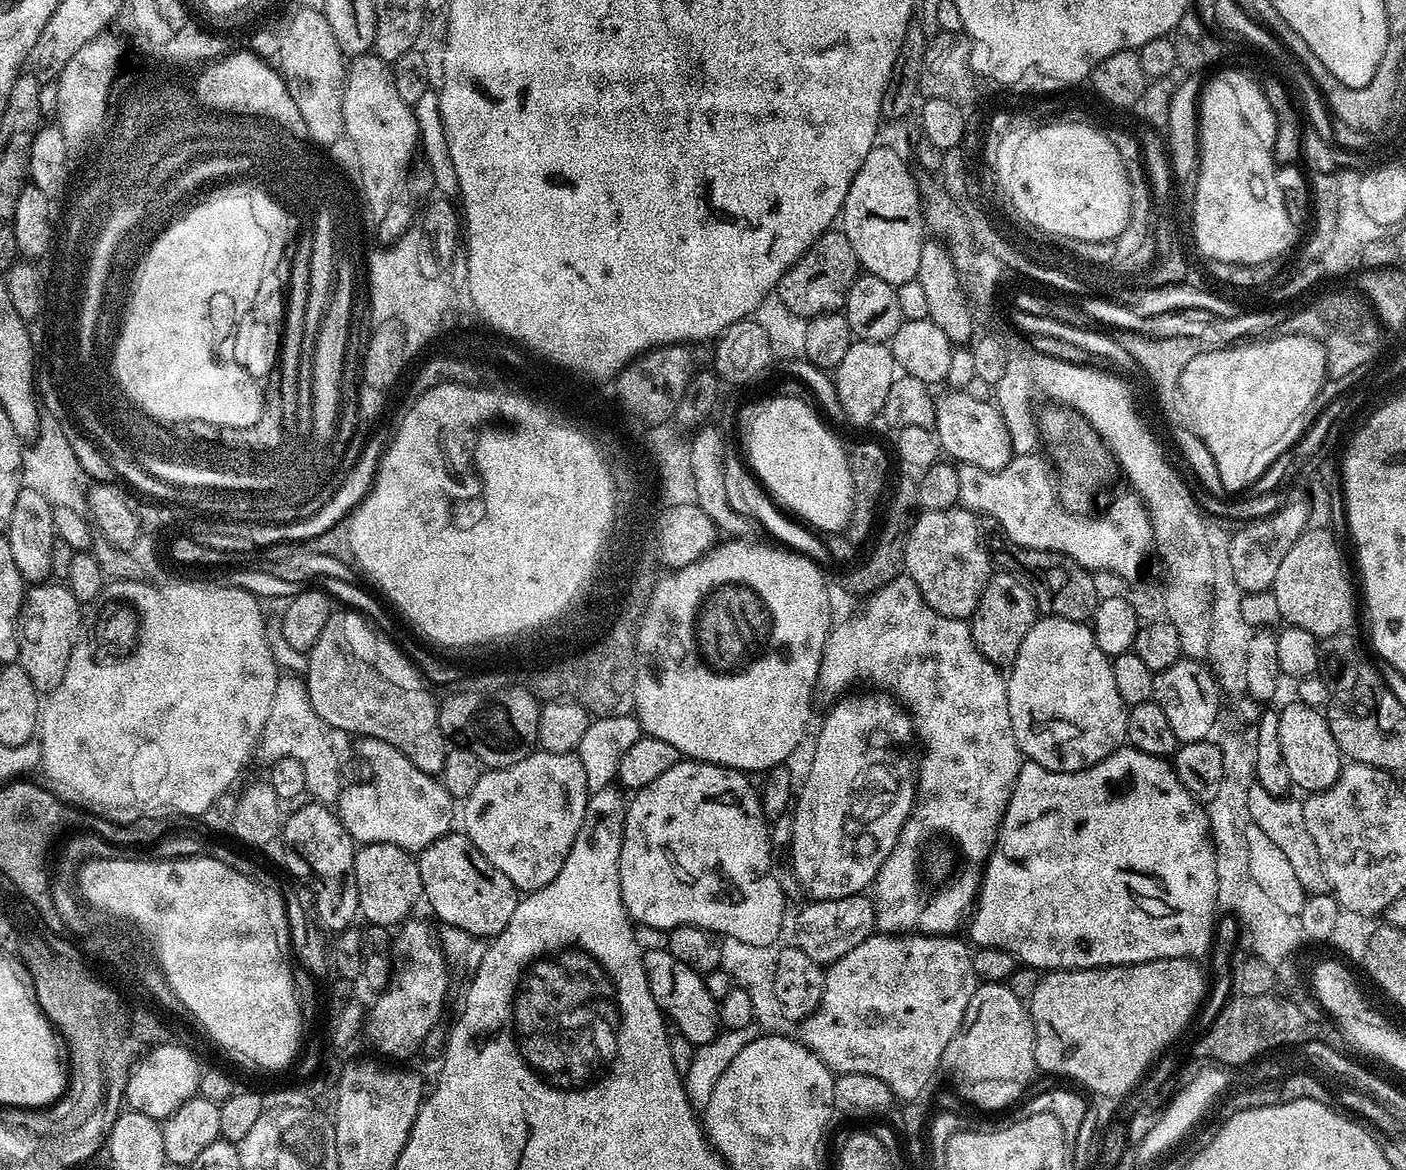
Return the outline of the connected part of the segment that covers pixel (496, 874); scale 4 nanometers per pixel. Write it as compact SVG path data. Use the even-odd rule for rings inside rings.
M449 834L438 838L424 851L419 853L420 873L424 887L423 899L428 900L432 912L441 920L441 925L458 927L468 931L472 937L495 938L510 922L510 914L514 914L518 903L518 890L470 842L463 834Z

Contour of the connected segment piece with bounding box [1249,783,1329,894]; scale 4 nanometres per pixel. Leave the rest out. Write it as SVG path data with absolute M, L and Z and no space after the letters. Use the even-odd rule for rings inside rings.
M1253 783L1250 790L1250 818L1290 858L1290 866L1294 866L1294 875L1298 882L1302 882L1305 893L1327 893L1329 891L1328 879L1324 873L1324 867L1318 854L1318 846L1314 846L1314 838L1310 838L1310 830L1306 830L1306 818L1304 817L1303 803L1298 799L1292 800L1288 796L1272 796L1262 786Z

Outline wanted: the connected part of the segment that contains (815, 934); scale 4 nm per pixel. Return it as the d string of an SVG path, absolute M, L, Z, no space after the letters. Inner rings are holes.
M867 895L847 896L846 898L834 898L833 900L812 900L796 916L796 940L795 947L802 949L814 962L821 966L833 964L842 954L850 954L858 942L866 942L868 936L877 931L876 905Z

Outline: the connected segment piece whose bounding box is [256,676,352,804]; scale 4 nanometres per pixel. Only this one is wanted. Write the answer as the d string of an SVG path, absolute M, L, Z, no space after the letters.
M292 676L281 677L276 684L270 718L257 744L257 759L265 764L286 757L299 760L306 775L307 793L319 803L332 804L339 799L344 784L340 776L342 766L351 754L352 738L348 732L330 726L314 710L307 685Z

